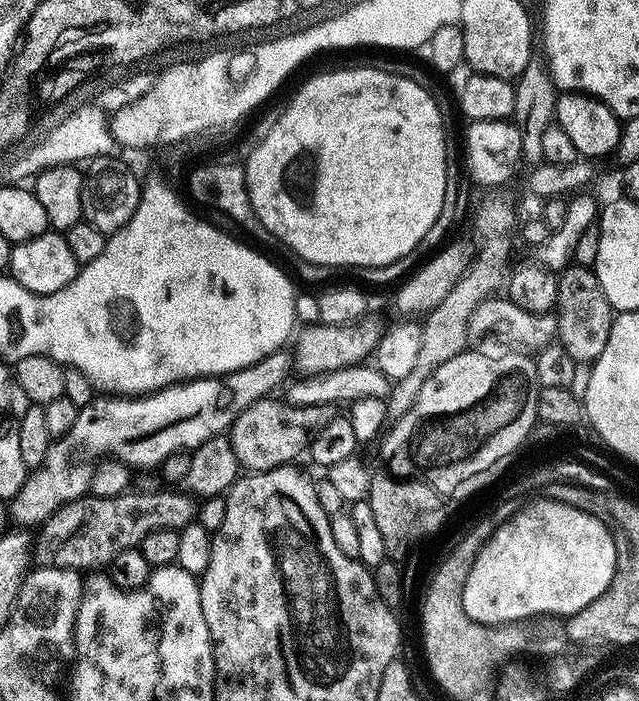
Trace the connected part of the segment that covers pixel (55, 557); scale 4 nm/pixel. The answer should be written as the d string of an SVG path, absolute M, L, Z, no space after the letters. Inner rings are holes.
M135 490L123 492L121 496L93 496L85 494L80 496L74 502L63 504L61 508L54 514L55 519L52 520L43 535L39 535L33 539L30 544L30 560L35 567L38 568L74 568L77 570L86 570L90 564L92 566L104 566L115 558L120 551L128 548L128 540L134 528L134 510L142 508L152 508L156 512L156 490L148 490L145 496L139 496Z

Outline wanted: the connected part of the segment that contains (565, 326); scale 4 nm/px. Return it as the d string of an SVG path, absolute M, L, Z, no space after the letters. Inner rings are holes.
M573 263L559 273L558 279L560 285L554 309L554 332L560 335L558 343L577 362L594 362L602 350L606 350L606 338L610 338L614 315L610 302L606 302L606 294L602 294L602 286L591 267Z

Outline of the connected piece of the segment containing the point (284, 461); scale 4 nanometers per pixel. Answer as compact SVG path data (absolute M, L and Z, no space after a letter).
M263 398L246 406L238 414L232 427L226 435L232 450L236 455L236 461L241 469L249 473L265 472L271 468L282 468L296 462L301 455L305 455L306 449L312 443L312 437L338 415L337 409L331 404L324 405L294 405L287 399Z

